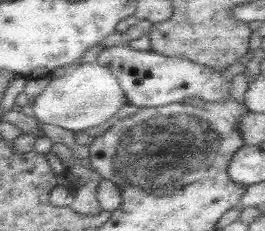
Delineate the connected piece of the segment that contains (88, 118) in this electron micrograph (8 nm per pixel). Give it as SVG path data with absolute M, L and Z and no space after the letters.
M95 61L78 62L68 70L55 74L31 100L33 117L39 124L57 126L71 132L83 132L110 121L116 111L127 104L116 77Z

